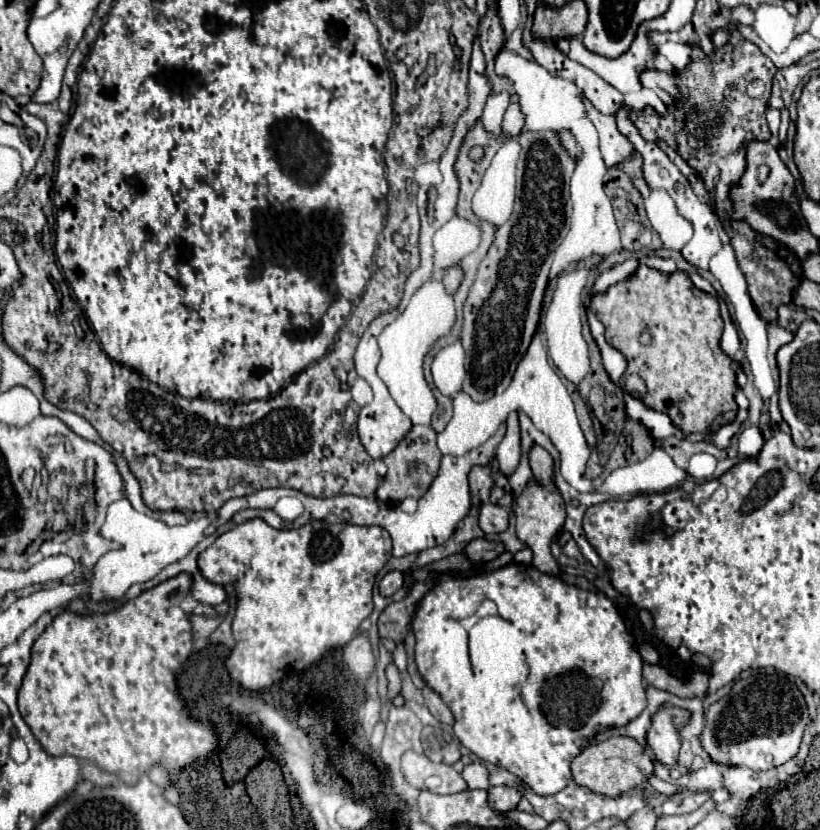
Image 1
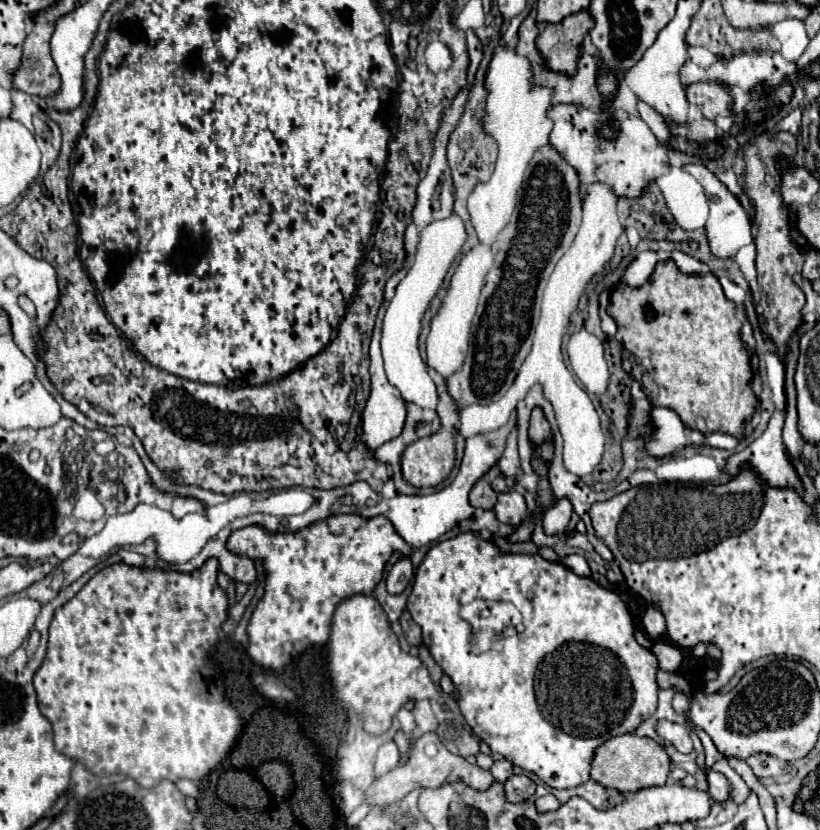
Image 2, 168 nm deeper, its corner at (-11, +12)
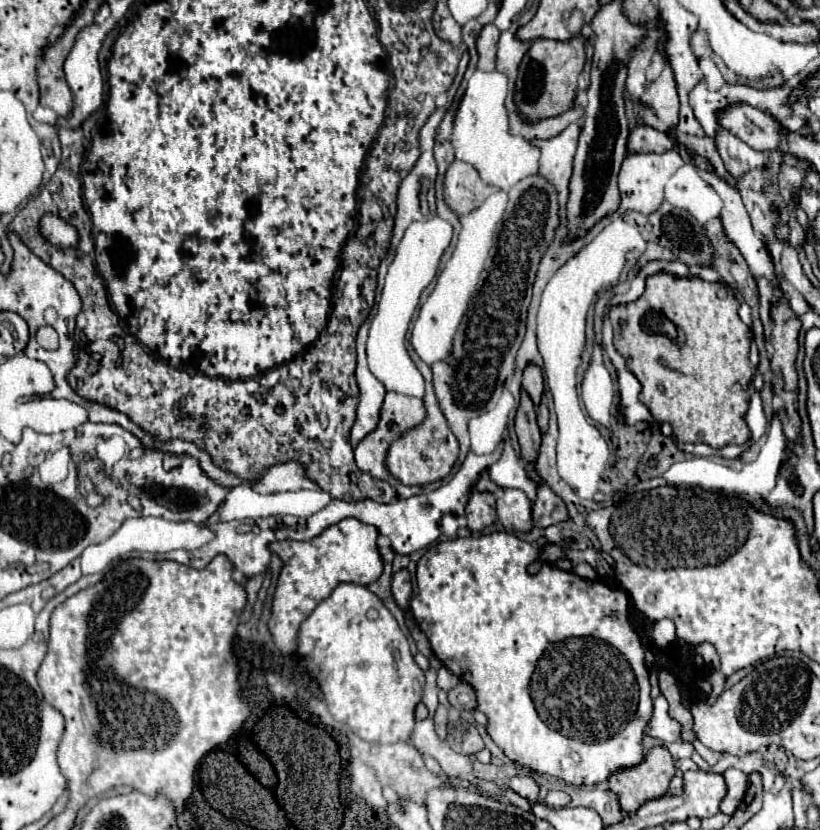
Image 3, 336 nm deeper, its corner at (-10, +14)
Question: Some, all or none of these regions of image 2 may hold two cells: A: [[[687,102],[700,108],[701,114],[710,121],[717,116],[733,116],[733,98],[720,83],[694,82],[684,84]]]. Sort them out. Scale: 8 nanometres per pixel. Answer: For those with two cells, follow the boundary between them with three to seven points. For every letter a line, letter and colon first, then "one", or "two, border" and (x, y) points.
A: one

